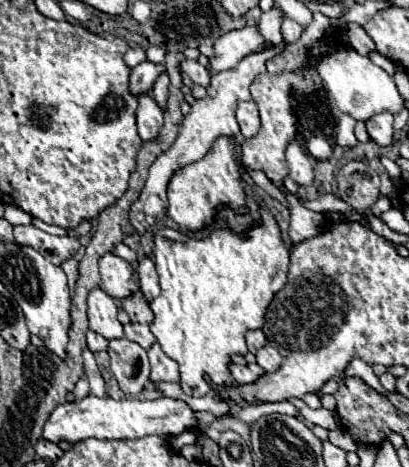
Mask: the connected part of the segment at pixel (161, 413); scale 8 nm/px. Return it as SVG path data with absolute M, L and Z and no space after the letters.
M87 395L85 399L81 399L79 403L63 403L59 405L49 421L43 427L43 441L49 443L59 443L59 441L67 441L67 443L79 443L83 439L95 437L95 439L137 439L137 437L145 437L145 435L179 435L185 429L193 429L197 427L197 421L193 419L193 411L187 407L187 403L183 401L175 401L169 397L161 397L155 401L147 401L147 399L111 399L111 397L95 397L95 395Z

